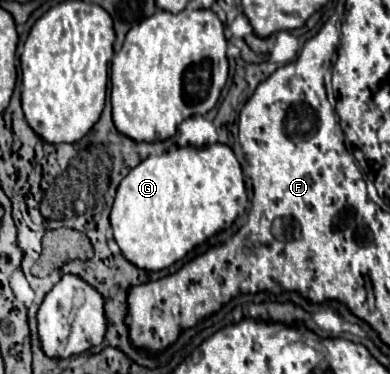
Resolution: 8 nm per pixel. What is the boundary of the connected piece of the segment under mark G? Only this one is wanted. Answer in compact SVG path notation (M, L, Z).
M228 144L178 146L148 156L124 176L112 204L110 224L126 260L154 272L182 260L194 246L230 226L246 202L242 166Z

